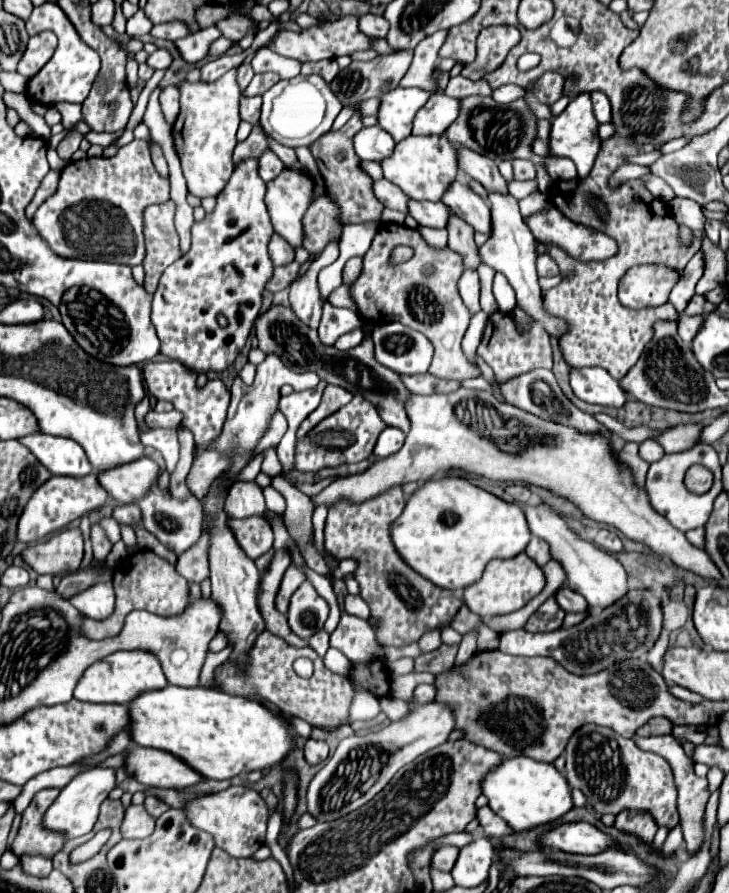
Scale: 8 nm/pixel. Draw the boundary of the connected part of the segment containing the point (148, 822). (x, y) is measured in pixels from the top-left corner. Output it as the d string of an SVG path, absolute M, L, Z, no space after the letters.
M130 806L126 808L124 822L122 822L122 838L136 840L146 838L154 832L154 818L146 812L144 806Z

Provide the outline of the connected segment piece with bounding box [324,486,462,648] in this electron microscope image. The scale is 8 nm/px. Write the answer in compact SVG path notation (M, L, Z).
M392 486L390 490L366 500L350 502L340 500L328 508L328 518L324 526L324 548L338 562L352 558L358 562L354 570L354 580L360 586L360 596L370 608L370 616L376 620L374 634L380 646L408 646L418 642L422 634L430 630L442 630L450 624L462 606L462 600L454 590L438 588L430 580L416 574L396 552L390 538L390 524L404 510L406 498L402 486Z

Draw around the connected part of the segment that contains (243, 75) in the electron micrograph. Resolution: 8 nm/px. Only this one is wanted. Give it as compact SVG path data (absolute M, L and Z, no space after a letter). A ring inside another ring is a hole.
M246 60L246 62L242 62L242 66L240 66L240 70L238 70L238 84L240 84L240 90L244 90L248 84L250 84L250 80L252 80L252 76L254 76L254 72L252 72L252 66L250 66L250 62Z

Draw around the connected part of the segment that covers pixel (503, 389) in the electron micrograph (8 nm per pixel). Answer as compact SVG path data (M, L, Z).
M536 368L536 370L530 370L526 374L520 374L518 378L510 378L506 382L498 382L498 388L500 388L500 394L502 398L516 406L516 408L522 408L534 416L540 416L544 420L550 420L550 422L558 422L558 424L564 424L564 426L574 426L574 428L582 428L582 430L602 430L604 426L598 424L592 414L586 414L582 410L578 410L560 390L558 382L556 382L556 376L552 374L552 370L546 370L546 368Z

